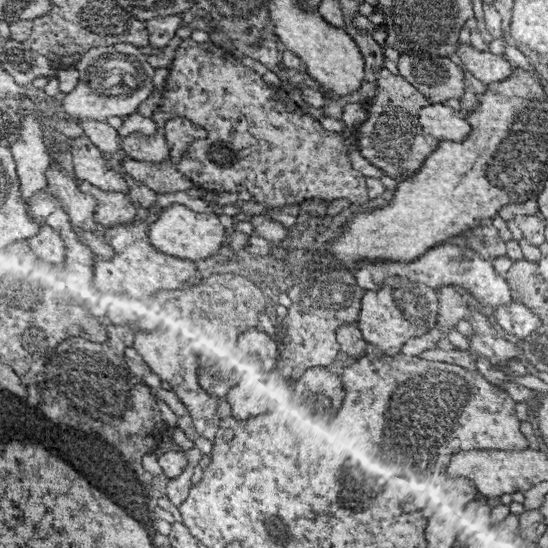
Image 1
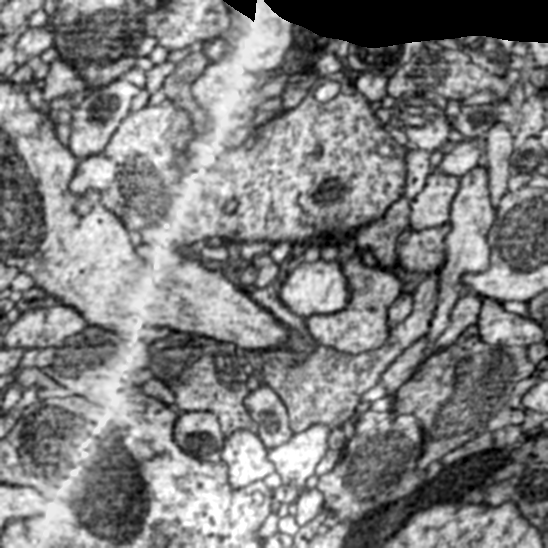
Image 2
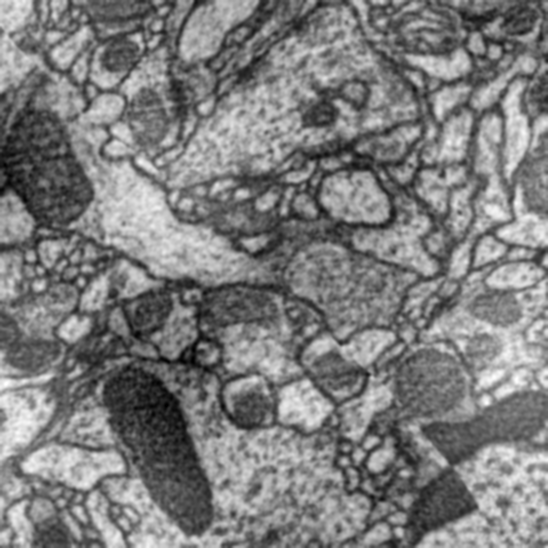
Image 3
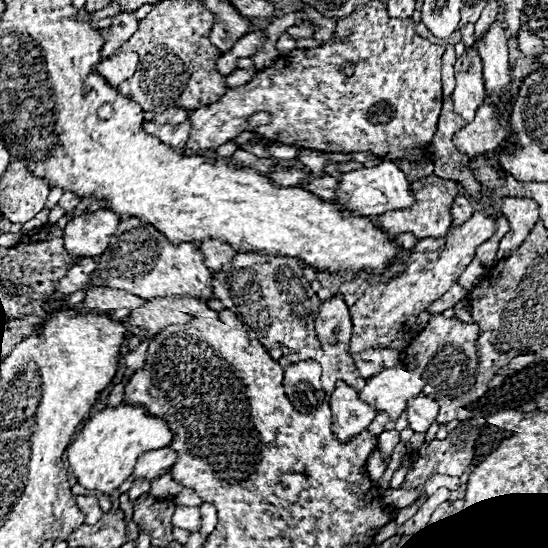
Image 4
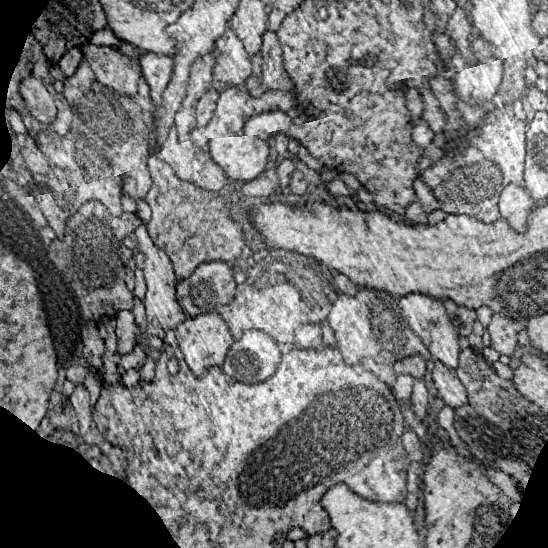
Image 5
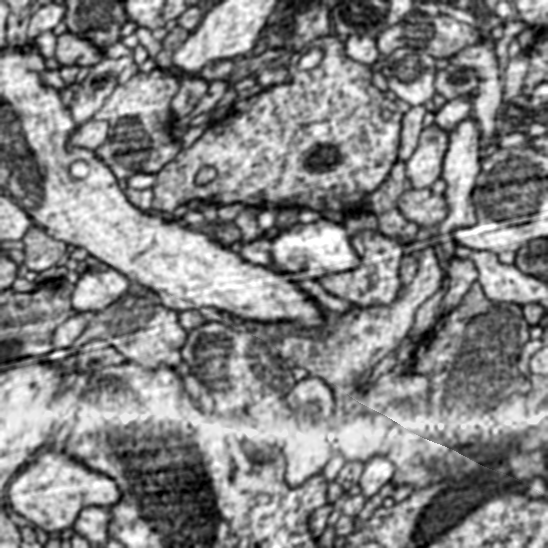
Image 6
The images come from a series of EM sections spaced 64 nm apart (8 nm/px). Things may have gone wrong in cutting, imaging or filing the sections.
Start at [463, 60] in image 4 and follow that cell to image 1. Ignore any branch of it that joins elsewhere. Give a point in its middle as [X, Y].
[88, 160]

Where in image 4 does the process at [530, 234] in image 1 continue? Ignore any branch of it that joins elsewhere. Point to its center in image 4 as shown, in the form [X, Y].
[21, 198]

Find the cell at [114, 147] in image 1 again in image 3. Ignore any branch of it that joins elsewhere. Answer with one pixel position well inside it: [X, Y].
[450, 97]

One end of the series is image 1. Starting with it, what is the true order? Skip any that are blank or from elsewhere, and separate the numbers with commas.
1, 3, 5, 2, 6, 4

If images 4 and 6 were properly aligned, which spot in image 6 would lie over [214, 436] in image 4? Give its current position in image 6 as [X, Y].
[167, 503]

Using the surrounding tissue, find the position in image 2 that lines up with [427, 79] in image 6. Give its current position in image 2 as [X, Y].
[438, 119]

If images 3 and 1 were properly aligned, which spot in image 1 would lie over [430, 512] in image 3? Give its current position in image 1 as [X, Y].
[135, 503]

